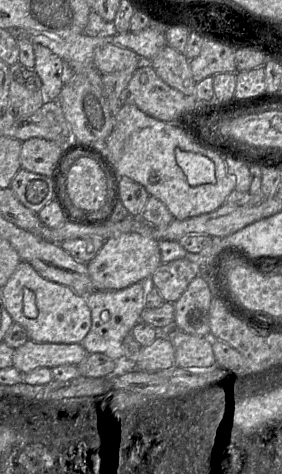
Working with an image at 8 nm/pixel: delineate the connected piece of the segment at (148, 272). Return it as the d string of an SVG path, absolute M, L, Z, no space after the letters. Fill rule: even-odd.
M124 233L104 241L96 256L87 263L96 290L122 290L135 283L148 281L161 265L158 240L139 233Z

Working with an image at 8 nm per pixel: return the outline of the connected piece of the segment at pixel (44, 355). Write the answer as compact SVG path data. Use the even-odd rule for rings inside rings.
M28 340L14 349L13 367L22 374L34 369L61 365L78 365L88 352L80 343L40 343Z

